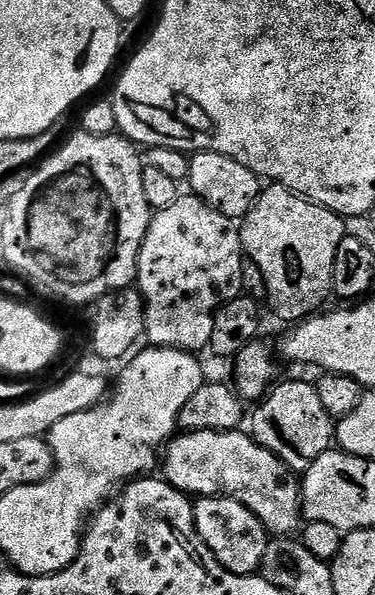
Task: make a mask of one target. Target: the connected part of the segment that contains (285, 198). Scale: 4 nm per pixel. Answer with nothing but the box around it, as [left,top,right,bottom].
[239,183,349,323]

